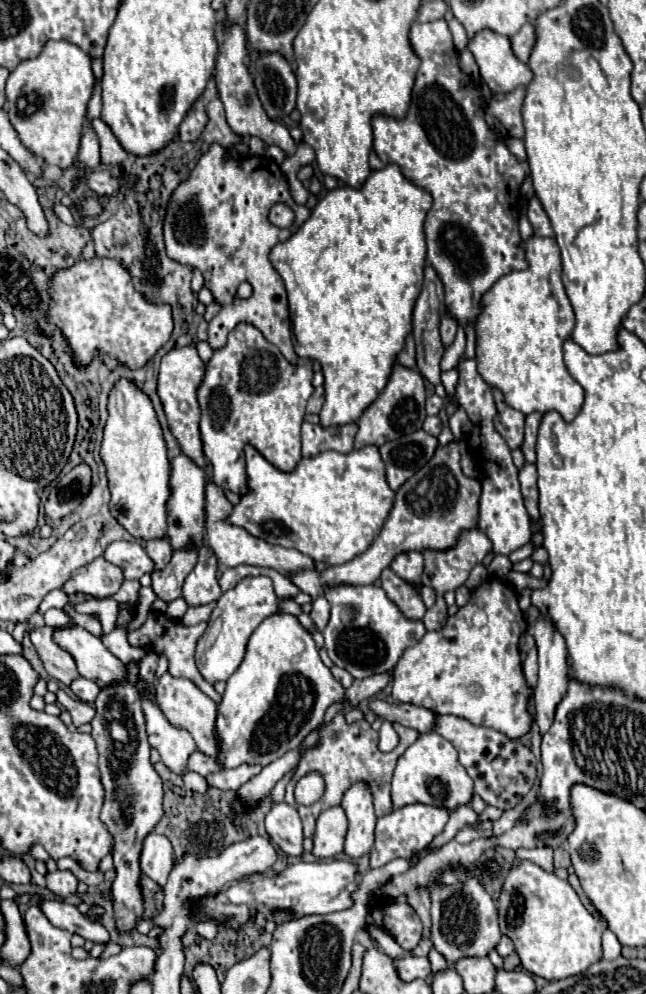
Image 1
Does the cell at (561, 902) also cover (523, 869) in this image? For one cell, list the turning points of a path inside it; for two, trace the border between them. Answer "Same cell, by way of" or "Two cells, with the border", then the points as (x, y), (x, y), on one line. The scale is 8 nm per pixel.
Same cell, by way of (540, 874)

